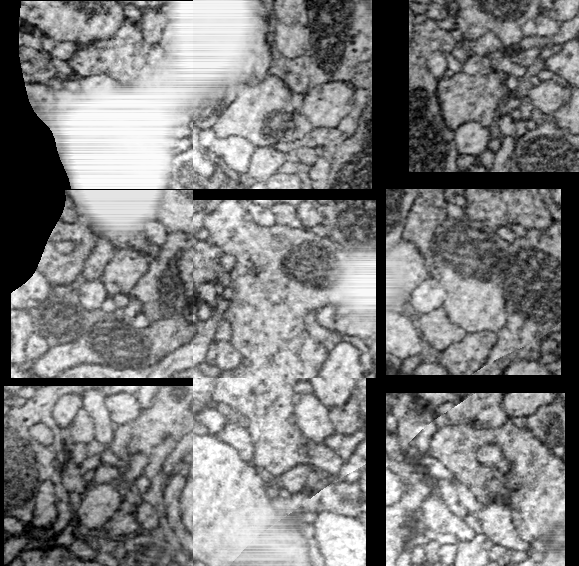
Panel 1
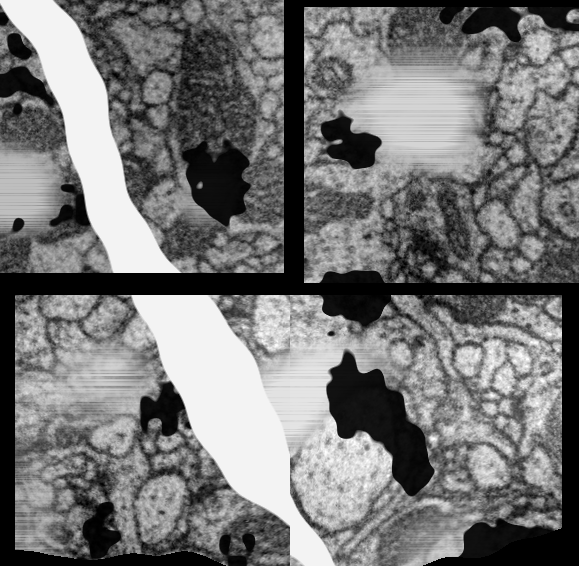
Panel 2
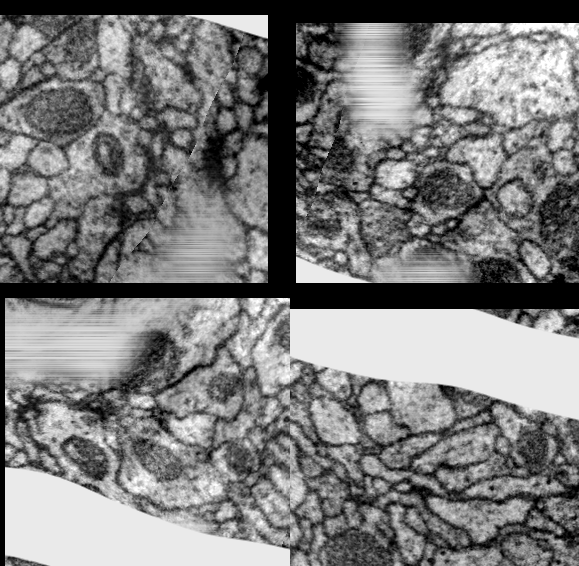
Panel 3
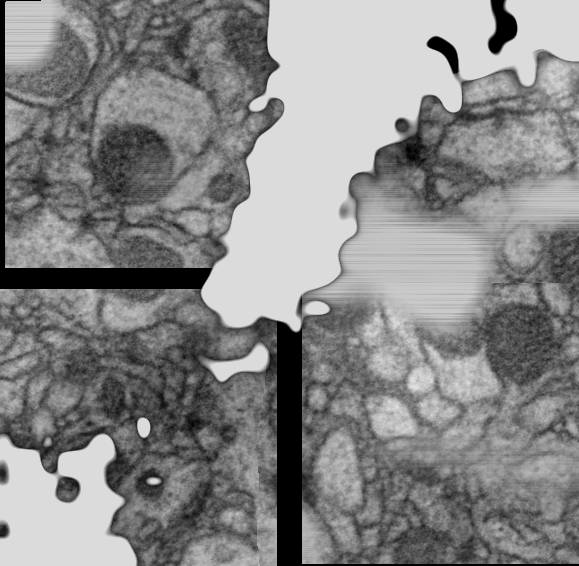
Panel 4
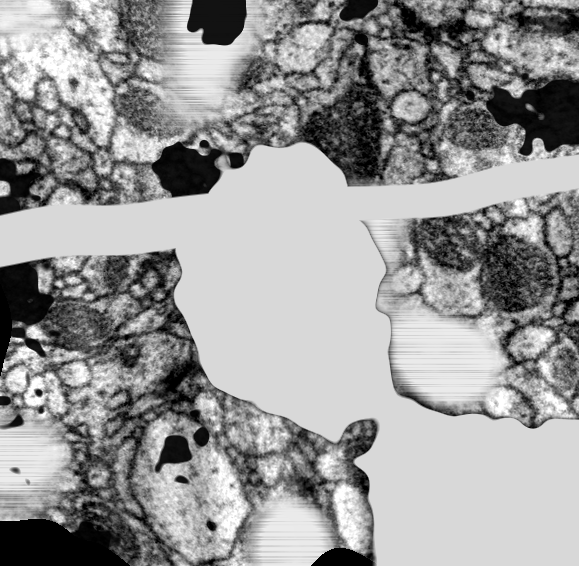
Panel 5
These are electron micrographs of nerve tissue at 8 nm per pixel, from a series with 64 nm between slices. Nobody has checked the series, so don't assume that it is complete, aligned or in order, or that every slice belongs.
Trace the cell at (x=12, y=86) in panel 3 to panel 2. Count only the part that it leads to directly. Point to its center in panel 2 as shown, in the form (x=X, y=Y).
(x=533, y=248)

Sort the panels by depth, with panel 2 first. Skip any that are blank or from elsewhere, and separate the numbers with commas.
2, 1, 5, 4, 3

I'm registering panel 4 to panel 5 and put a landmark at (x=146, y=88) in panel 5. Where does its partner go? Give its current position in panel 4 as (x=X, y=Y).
(x=135, y=235)

